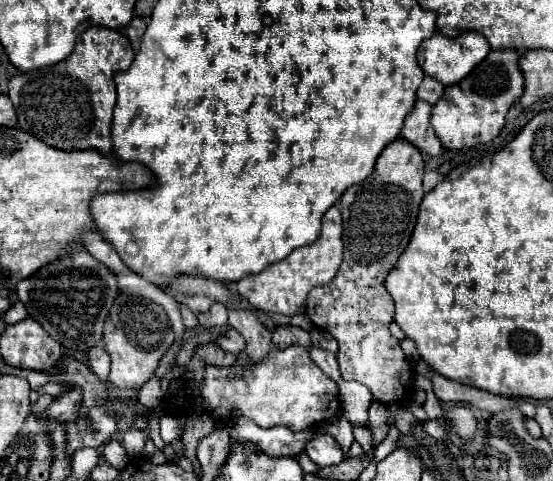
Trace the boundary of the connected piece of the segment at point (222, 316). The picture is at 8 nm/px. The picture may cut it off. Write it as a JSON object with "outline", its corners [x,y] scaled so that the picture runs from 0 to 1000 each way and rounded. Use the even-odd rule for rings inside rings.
{"outline":[[[400,630],[382,634],[382,642],[374,651],[356,655],[363,676],[407,676],[410,672],[410,638]]]}

